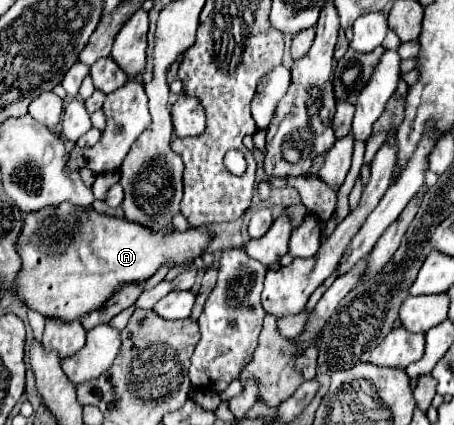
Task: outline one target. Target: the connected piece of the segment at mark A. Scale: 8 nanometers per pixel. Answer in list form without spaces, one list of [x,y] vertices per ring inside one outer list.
[[[64,202],[62,206],[46,206],[26,216],[22,232],[18,236],[16,248],[22,258],[22,270],[18,274],[16,290],[28,308],[38,310],[42,316],[52,316],[52,318],[60,318],[68,322],[102,306],[106,298],[120,284],[146,280],[152,274],[156,274],[158,268],[164,266],[166,262],[176,266],[176,264],[198,258],[208,242],[210,242],[208,232],[196,230],[196,228],[188,228],[182,234],[174,230],[172,236],[164,238],[162,234],[154,234],[146,230],[144,226],[98,214],[92,206],[78,208],[78,206],[70,206],[68,202]]]

